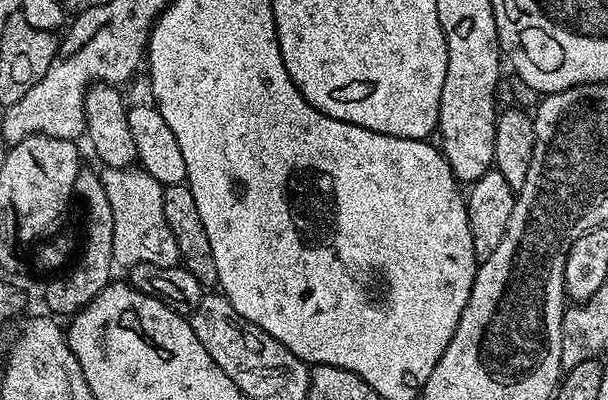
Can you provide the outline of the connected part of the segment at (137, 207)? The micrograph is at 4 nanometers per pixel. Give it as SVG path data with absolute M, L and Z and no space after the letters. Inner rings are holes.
M139 167L105 168L100 178L114 215L113 262L123 267L154 263L158 267L177 268L181 264L178 243L174 239L174 231L170 231L170 223L166 223L166 211L162 211L164 186Z

